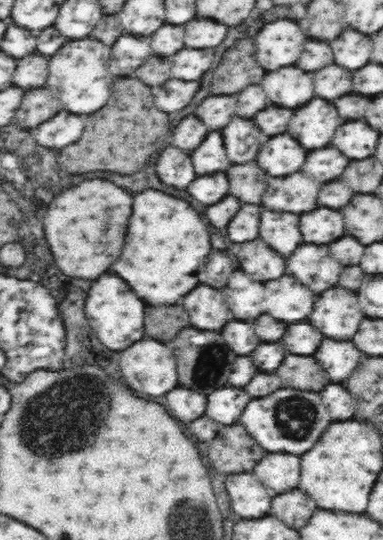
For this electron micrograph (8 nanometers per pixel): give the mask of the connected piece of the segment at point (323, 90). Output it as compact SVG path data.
M327 65L313 73L313 85L315 85L315 95L323 99L337 99L341 95L351 93L351 73L339 65Z

